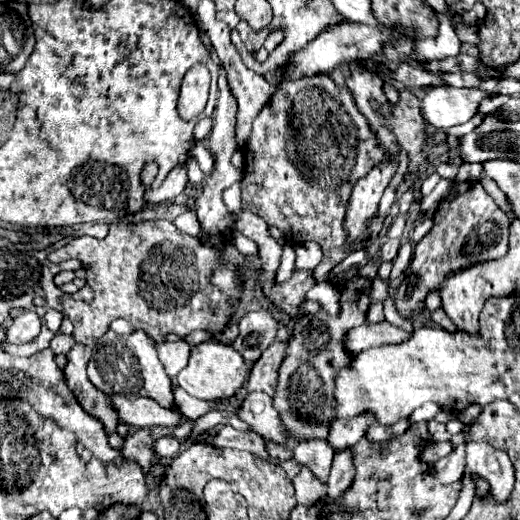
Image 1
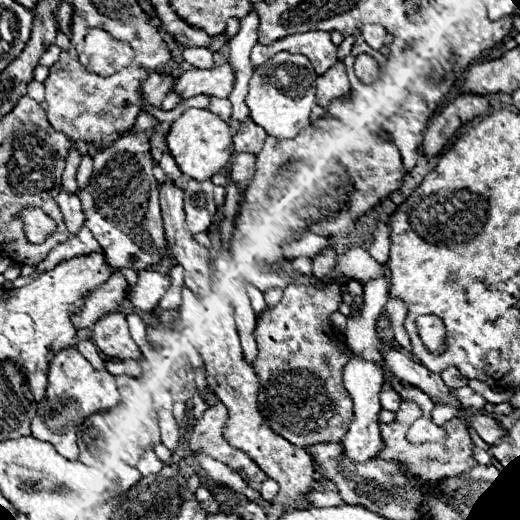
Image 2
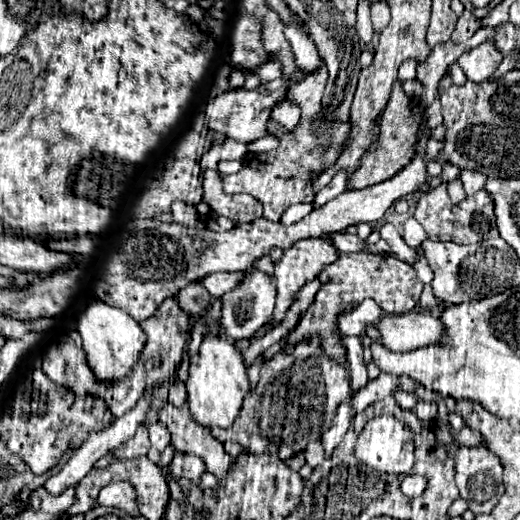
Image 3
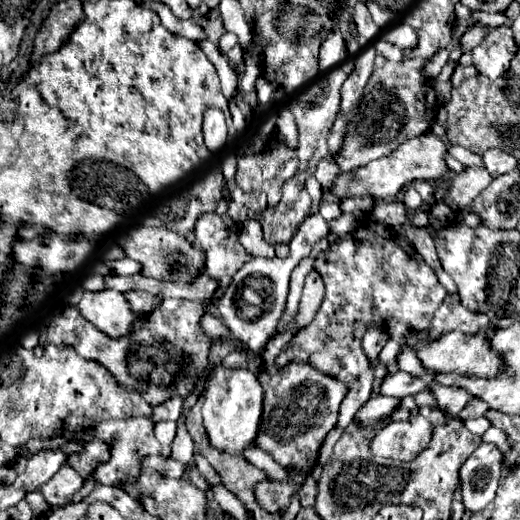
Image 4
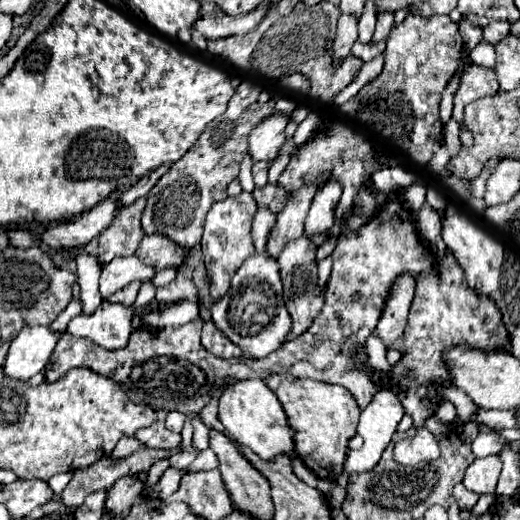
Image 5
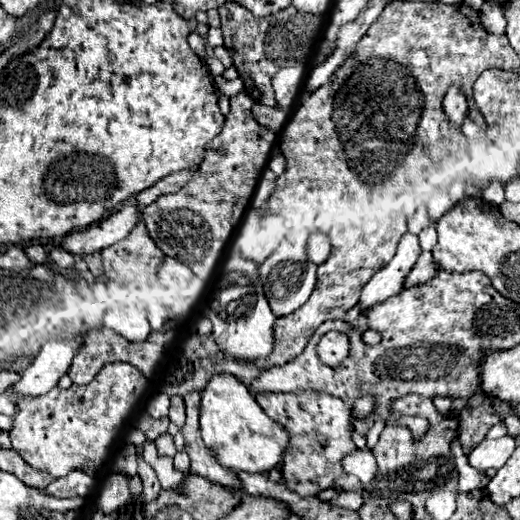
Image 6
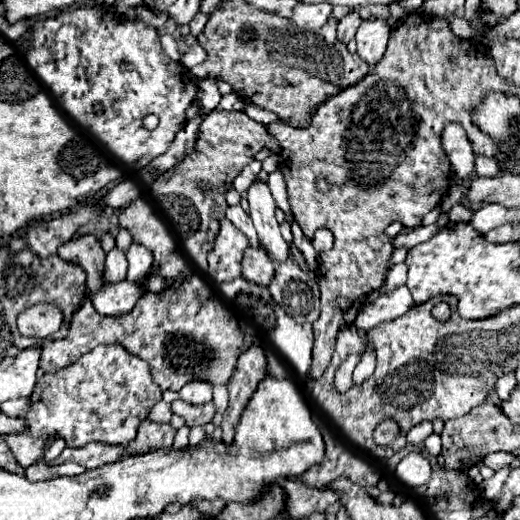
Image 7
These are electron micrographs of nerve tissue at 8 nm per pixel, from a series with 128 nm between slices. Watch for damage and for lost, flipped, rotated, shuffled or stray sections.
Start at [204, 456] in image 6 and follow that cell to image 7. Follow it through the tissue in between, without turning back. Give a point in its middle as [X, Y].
[251, 370]

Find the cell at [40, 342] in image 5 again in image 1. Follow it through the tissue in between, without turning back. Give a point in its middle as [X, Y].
[27, 328]

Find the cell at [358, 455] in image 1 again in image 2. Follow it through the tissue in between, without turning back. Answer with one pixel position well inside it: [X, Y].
[28, 158]

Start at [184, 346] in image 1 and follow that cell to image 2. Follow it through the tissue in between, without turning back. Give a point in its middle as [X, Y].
[241, 43]

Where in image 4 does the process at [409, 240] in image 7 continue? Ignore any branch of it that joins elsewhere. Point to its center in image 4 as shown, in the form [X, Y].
[421, 239]

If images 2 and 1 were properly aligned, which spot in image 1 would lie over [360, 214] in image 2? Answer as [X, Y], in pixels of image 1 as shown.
[154, 229]

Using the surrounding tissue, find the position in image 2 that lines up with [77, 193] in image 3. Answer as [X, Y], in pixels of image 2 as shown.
[477, 185]

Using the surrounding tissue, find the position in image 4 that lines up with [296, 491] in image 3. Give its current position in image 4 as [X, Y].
[301, 488]

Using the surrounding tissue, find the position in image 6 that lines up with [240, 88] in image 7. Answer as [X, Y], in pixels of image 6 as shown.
[259, 87]

